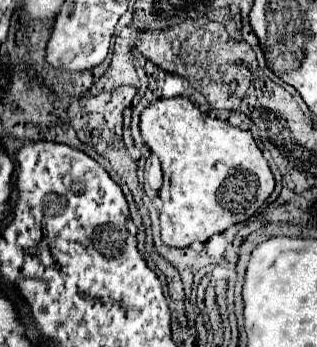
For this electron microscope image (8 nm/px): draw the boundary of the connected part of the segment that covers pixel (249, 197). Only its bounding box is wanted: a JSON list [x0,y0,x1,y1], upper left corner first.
[139,97,273,247]

